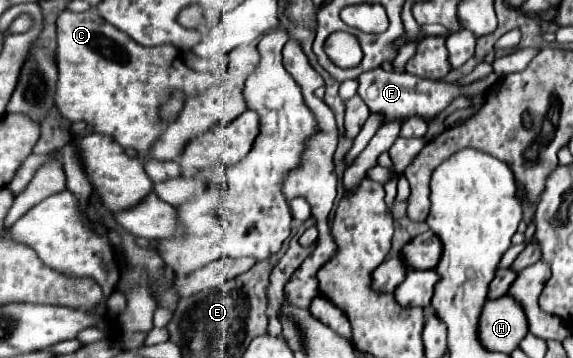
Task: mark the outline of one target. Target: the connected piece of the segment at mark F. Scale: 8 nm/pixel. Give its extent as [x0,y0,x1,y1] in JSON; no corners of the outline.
[359,69,499,123]

